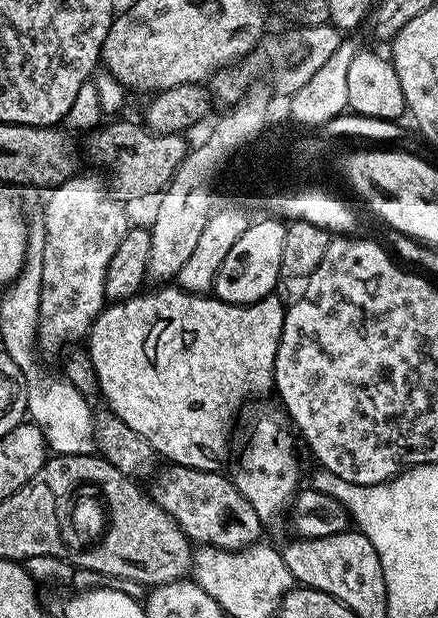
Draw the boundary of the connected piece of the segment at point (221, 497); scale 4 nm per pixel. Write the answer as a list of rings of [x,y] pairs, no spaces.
[[[173,463],[165,467],[167,469],[163,471],[162,478],[159,479],[154,494],[152,493],[152,500],[184,530],[191,542],[199,546],[215,545],[217,549],[247,549],[250,545],[259,544],[261,537],[258,536],[264,529],[264,522],[256,515],[252,503],[248,503],[248,499],[240,495],[240,491],[227,474],[225,477],[222,471],[209,473],[203,469],[189,469]]]

